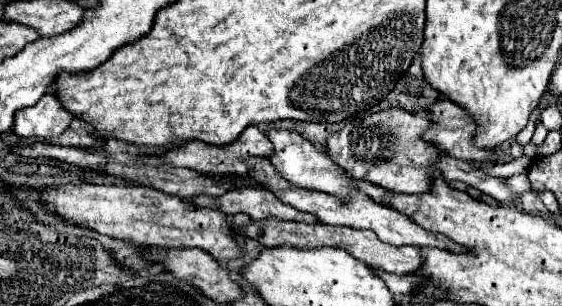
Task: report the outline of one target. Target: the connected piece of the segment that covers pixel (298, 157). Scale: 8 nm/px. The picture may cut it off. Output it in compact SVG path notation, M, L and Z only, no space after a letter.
M270 130L268 136L270 136L270 142L274 144L274 156L270 158L270 162L294 186L308 188L308 190L320 190L320 192L326 192L326 194L332 194L332 196L342 196L342 198L350 196L352 192L364 192L376 204L384 202L384 196L388 194L386 188L382 188L378 184L372 184L372 182L366 182L366 180L356 180L356 178L348 176L346 170L340 168L334 160L330 160L330 156L326 152L320 152L314 144L304 140L298 132Z

